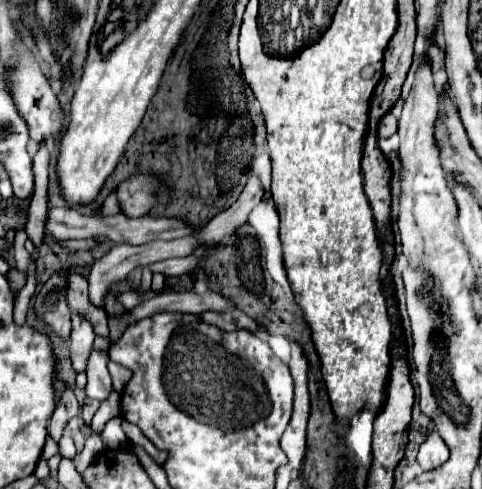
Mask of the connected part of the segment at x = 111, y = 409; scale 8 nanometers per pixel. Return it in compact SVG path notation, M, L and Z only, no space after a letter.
M112 391L108 395L108 399L104 399L92 419L92 429L94 431L102 431L106 421L110 421L112 417L120 417L120 393L118 391Z

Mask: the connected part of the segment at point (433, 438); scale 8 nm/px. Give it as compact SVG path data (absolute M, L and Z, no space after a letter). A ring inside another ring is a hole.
M432 431L428 435L428 439L420 445L420 451L418 451L418 463L424 471L430 471L430 469L436 469L440 467L444 461L448 459L448 447L444 443L444 439Z

